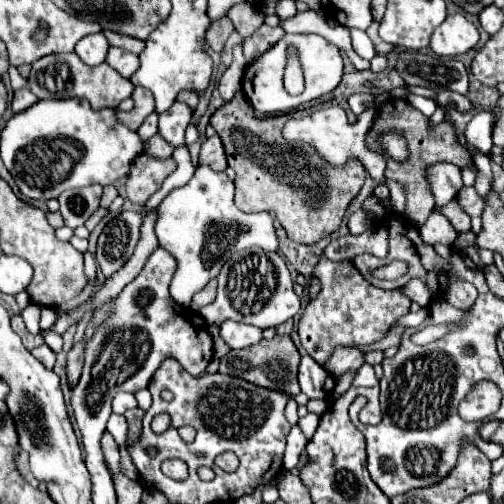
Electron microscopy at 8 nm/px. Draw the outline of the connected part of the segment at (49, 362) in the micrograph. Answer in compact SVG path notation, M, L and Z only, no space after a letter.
M39 345L39 347L35 347L31 353L33 353L33 357L39 359L47 369L53 369L53 365L55 365L55 353L53 353L47 345Z

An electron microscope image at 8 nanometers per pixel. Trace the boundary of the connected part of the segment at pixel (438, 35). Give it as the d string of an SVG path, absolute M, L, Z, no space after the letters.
M463 13L449 15L431 35L431 49L437 55L461 55L479 43L477 27Z

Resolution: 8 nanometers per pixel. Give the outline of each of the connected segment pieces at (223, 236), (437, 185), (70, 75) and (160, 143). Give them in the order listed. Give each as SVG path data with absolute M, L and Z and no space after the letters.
M199 165L195 175L185 187L175 189L165 197L157 207L155 231L159 245L167 249L177 259L177 271L171 281L171 297L177 305L191 305L191 299L201 291L211 279L217 277L221 265L237 251L249 247L261 247L265 251L277 251L277 235L273 219L269 213L243 213L233 203L235 185L233 181L219 171Z
M437 163L427 169L427 183L429 191L435 197L435 205L443 207L451 199L457 197L459 189L463 187L461 169L453 163Z
M61 53L61 55L47 55L33 63L31 75L27 79L29 89L39 99L69 99L69 97L81 97L91 103L93 109L115 109L123 99L131 97L135 85L121 77L115 69L111 69L107 63L101 63L97 67L85 65L77 53Z
M153 135L149 141L145 141L145 149L143 151L145 151L145 155L149 151L153 157L171 157L173 147L161 135Z

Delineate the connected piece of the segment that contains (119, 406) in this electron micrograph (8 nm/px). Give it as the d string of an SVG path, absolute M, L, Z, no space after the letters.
M117 393L113 399L113 411L115 413L125 413L127 409L137 407L137 399L133 393Z

